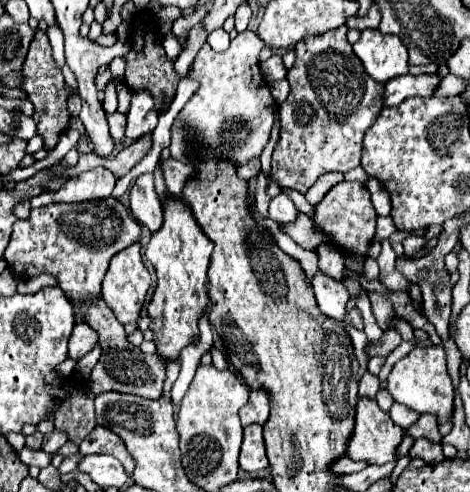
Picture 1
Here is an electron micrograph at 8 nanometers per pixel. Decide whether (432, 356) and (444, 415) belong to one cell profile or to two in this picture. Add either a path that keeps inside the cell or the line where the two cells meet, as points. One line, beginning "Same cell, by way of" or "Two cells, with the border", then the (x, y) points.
Same cell, by way of (434, 403)

